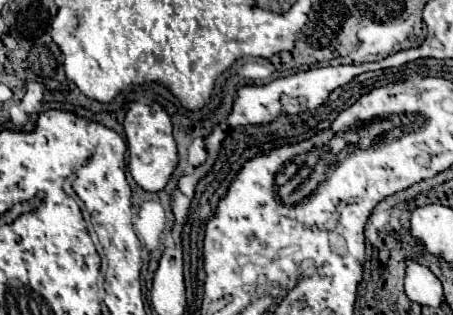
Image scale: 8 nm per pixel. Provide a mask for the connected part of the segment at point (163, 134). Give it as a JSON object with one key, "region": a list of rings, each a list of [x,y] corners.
{"region":[[[129,103],[125,113],[125,135],[129,149],[129,171],[137,185],[145,191],[161,191],[177,165],[177,149],[173,141],[173,123],[161,103]]]}

